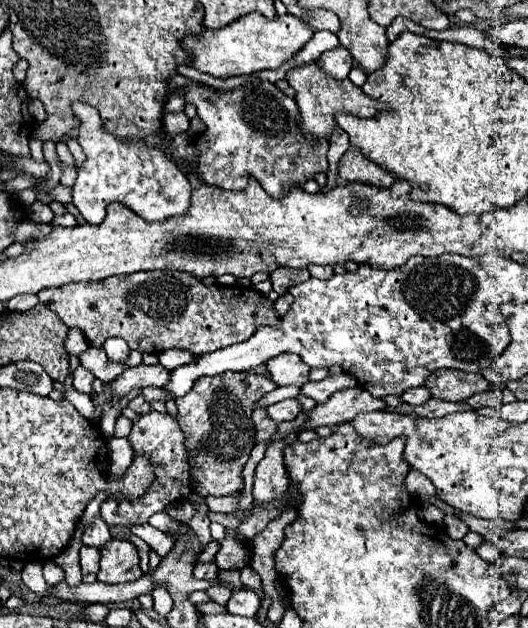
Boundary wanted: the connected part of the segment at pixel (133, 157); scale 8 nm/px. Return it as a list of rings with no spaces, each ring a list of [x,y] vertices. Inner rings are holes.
[[[72,104],[76,118],[80,120],[78,142],[84,148],[86,160],[78,168],[78,178],[72,188],[72,204],[80,210],[82,218],[90,224],[100,224],[106,216],[110,202],[120,202],[144,220],[166,220],[186,214],[190,206],[192,186],[178,164],[162,150],[142,144],[138,140],[120,140],[102,128],[98,110],[88,104]]]

